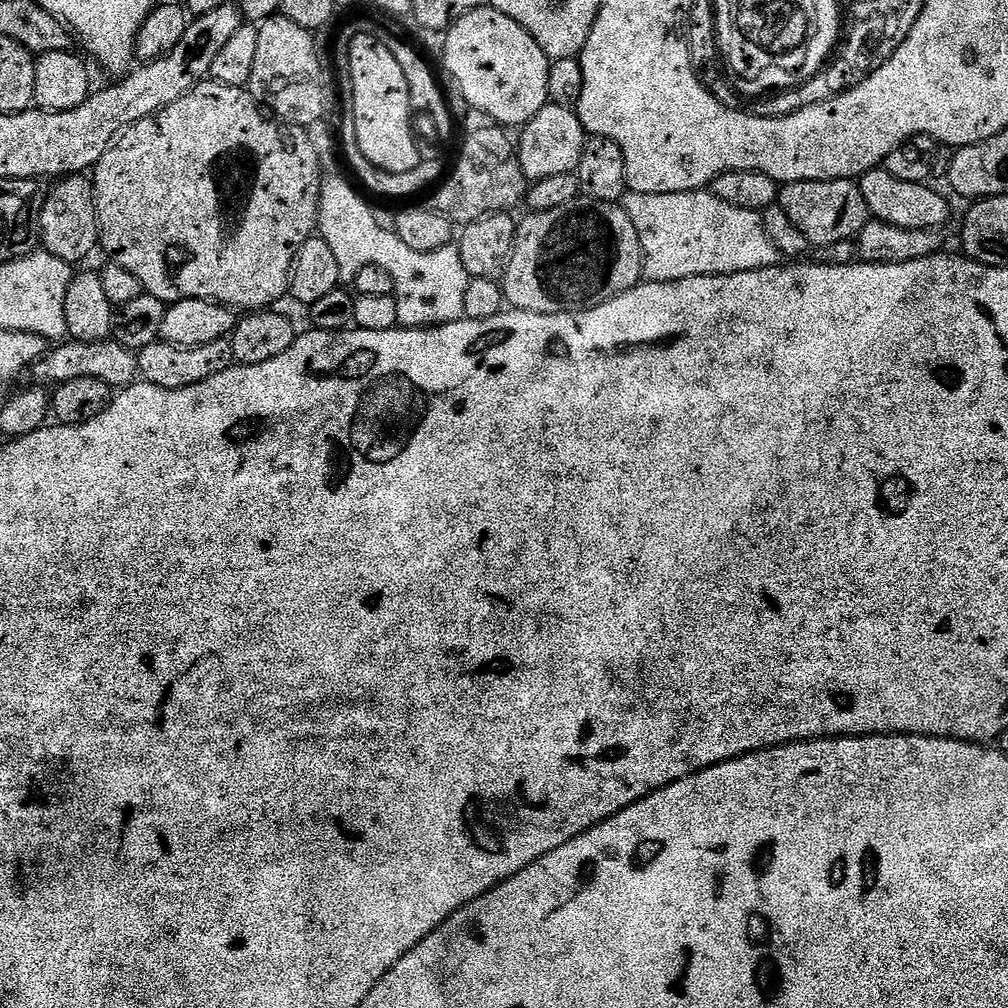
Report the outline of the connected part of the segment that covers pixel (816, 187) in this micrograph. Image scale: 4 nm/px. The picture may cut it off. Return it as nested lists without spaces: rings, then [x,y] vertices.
[[[794,180],[778,192],[778,207],[802,230],[809,242],[836,244],[847,236],[855,237],[866,223],[866,205],[855,183],[827,180]]]

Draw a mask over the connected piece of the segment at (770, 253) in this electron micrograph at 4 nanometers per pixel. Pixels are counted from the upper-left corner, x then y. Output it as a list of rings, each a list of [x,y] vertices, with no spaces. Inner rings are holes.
[[[632,190],[622,207],[628,214],[633,233],[642,253],[643,263],[656,278],[681,276],[718,276],[725,272],[749,272],[755,268],[779,265],[782,253],[774,246],[764,229],[764,217],[755,207],[733,204],[711,190],[694,192],[645,192]]]

